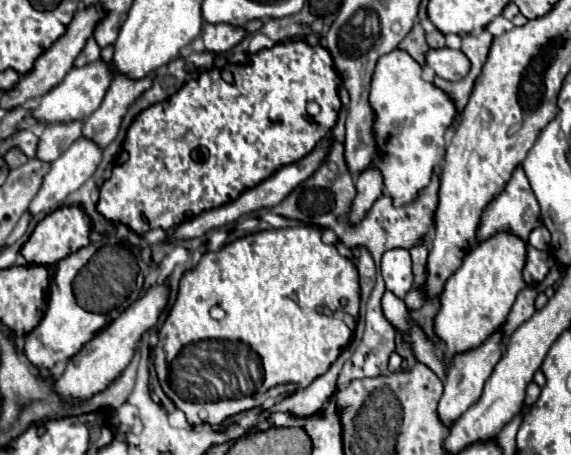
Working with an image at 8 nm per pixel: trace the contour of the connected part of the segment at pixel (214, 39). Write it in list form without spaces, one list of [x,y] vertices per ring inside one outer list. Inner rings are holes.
[[[207,24],[203,32],[203,40],[209,52],[227,52],[243,42],[245,36],[247,32],[243,28],[231,24]]]

